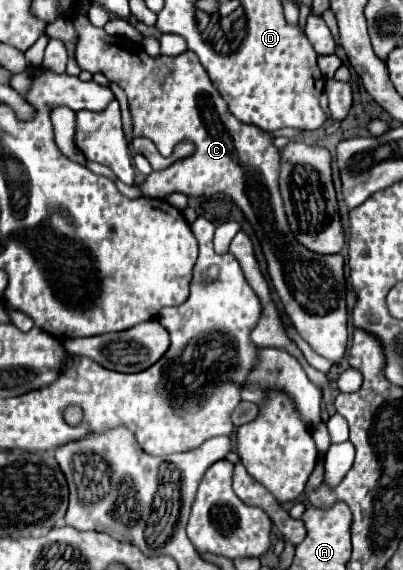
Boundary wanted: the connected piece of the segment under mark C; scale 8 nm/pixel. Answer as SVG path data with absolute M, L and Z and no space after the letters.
M76 17L74 27L78 31L78 43L76 43L76 61L82 71L98 71L106 75L110 81L118 83L126 97L128 97L128 107L132 115L132 137L148 137L162 156L172 155L174 147L180 141L192 141L196 145L196 153L192 157L186 157L182 161L176 161L164 171L153 171L142 189L144 197L154 197L154 199L166 199L170 193L184 193L188 197L198 197L198 195L216 195L224 193L234 199L234 203L242 209L250 225L254 227L264 257L268 261L268 275L274 283L274 289L284 305L284 311L288 313L292 325L300 333L300 337L316 351L318 355L330 359L330 361L340 361L346 351L348 343L348 313L346 313L346 281L344 281L344 259L342 255L316 255L304 249L294 235L290 233L286 213L282 207L282 197L278 189L278 173L280 173L280 153L272 145L272 137L266 131L260 131L258 127L244 125L242 121L236 121L232 113L228 113L226 101L220 97L216 87L212 85L206 69L200 65L196 53L186 51L178 57L148 57L144 53L144 47L136 41L118 41L118 37L110 37L104 29L94 27L88 17Z

